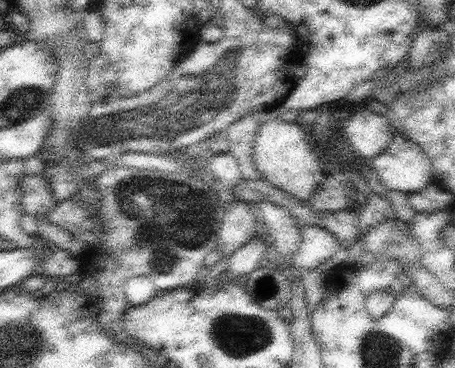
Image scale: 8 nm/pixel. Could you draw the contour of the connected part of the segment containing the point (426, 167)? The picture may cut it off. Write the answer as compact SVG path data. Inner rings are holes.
M392 127L392 132L394 132L394 139L392 139L390 147L388 147L384 153L378 155L378 157L374 157L373 159L372 167L374 168L374 171L376 171L376 173L380 176L380 179L388 186L388 189L404 191L404 193L407 194L422 191L424 187L428 187L428 185L433 183L434 172L431 159L428 157L426 151L424 151L422 147L418 146L418 143L414 143L412 139L408 139L404 133L396 131L394 127Z

